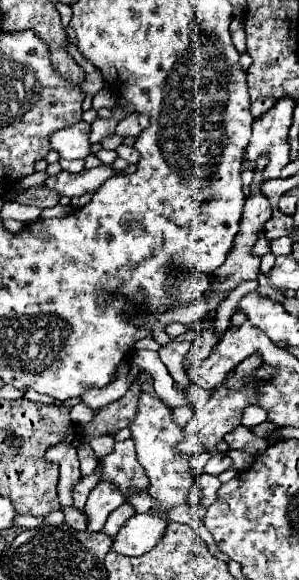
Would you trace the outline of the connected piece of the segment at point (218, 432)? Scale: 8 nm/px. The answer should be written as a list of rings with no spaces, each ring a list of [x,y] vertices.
[[[248,383],[242,391],[232,391],[228,387],[218,387],[212,397],[208,399],[208,403],[202,409],[196,409],[192,421],[186,425],[186,439],[178,445],[178,449],[182,453],[188,455],[196,455],[202,451],[214,451],[216,443],[230,433],[232,429],[236,429],[240,425],[242,419],[242,409],[246,405],[254,405],[256,403],[256,393],[254,393],[254,383]]]

